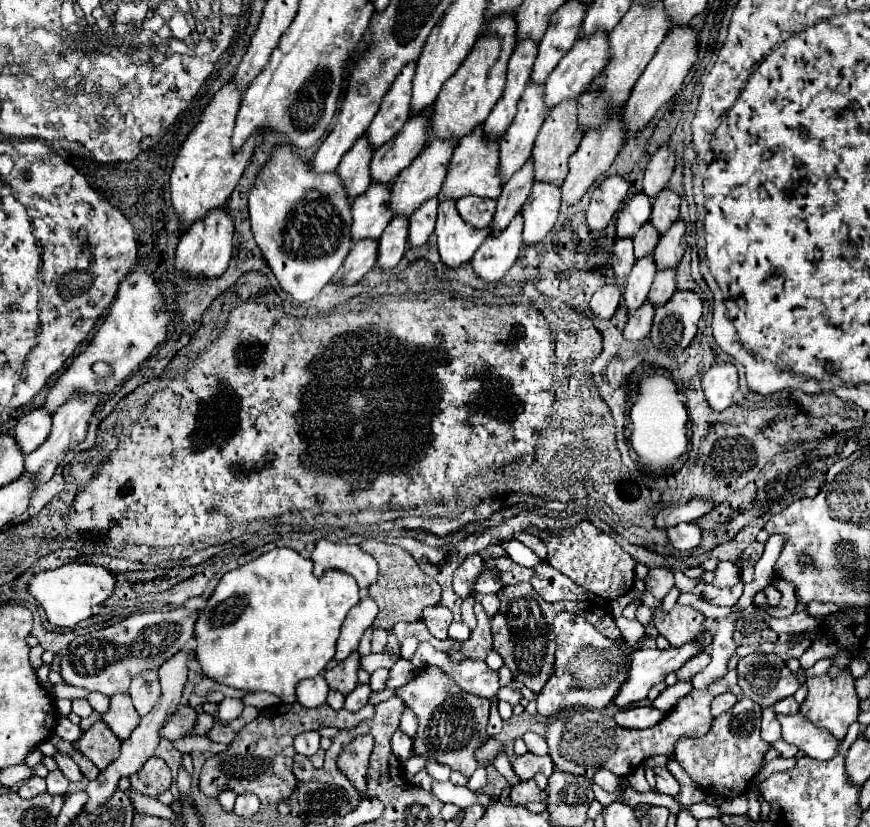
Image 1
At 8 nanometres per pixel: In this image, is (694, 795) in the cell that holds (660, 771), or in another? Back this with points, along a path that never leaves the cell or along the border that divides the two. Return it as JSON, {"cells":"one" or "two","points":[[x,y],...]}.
{"cells":"two","points":[[667,767],[667,769],[675,776],[676,780],[680,784],[680,793],[676,797],[676,799]]}

